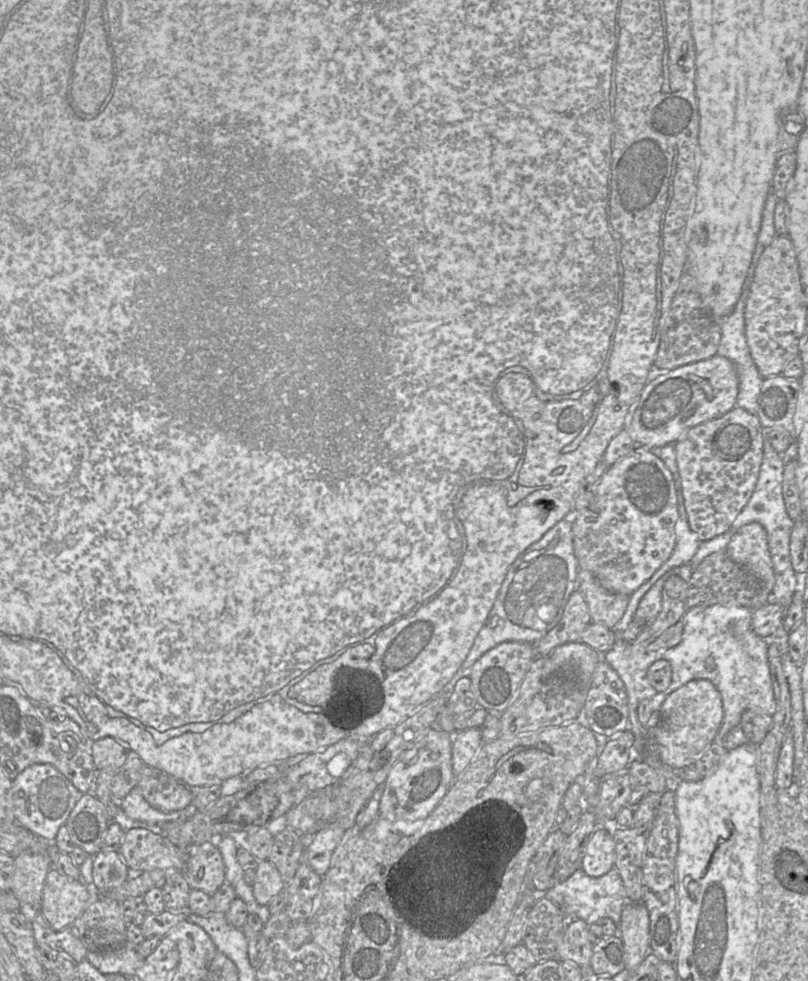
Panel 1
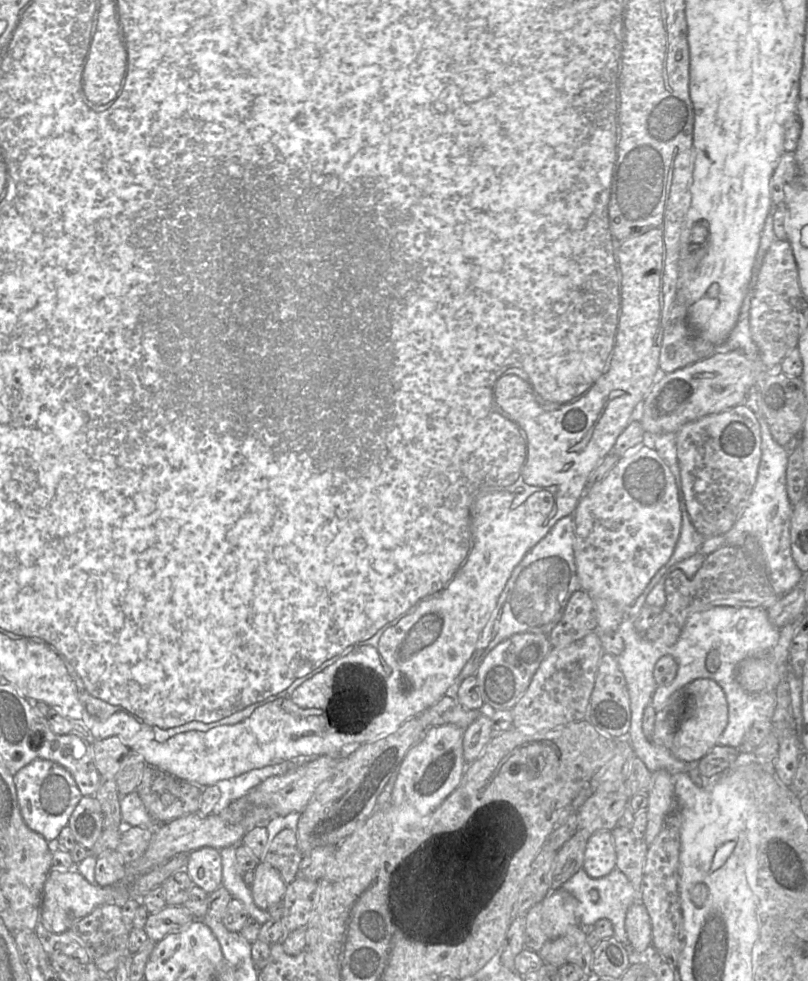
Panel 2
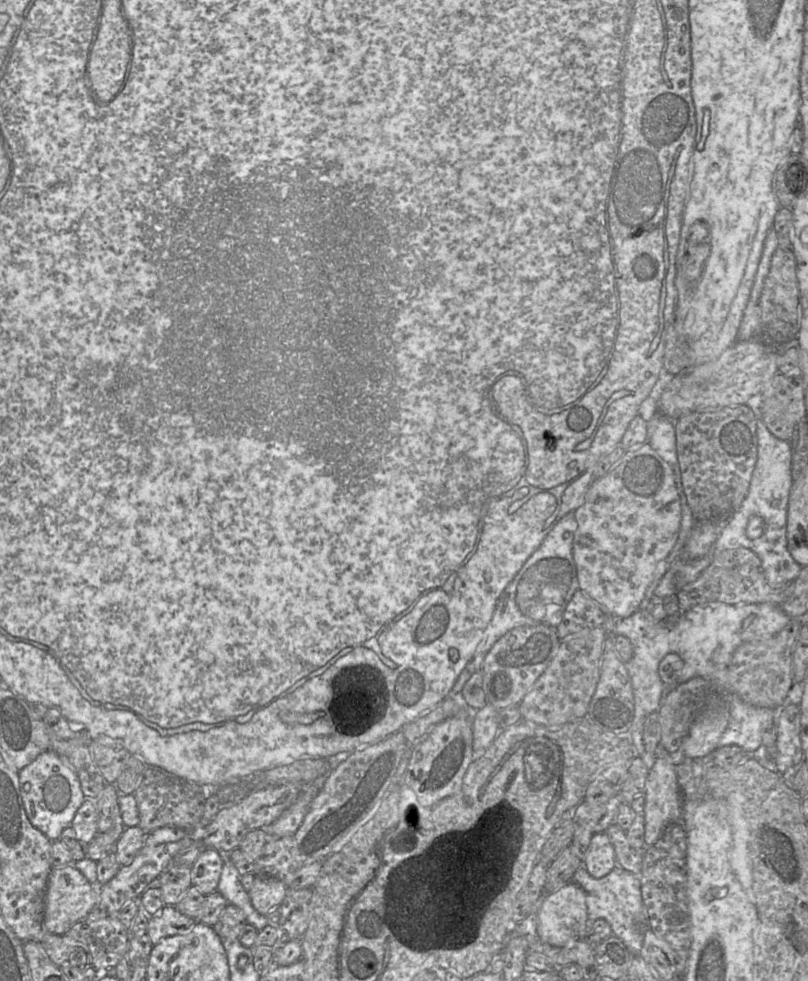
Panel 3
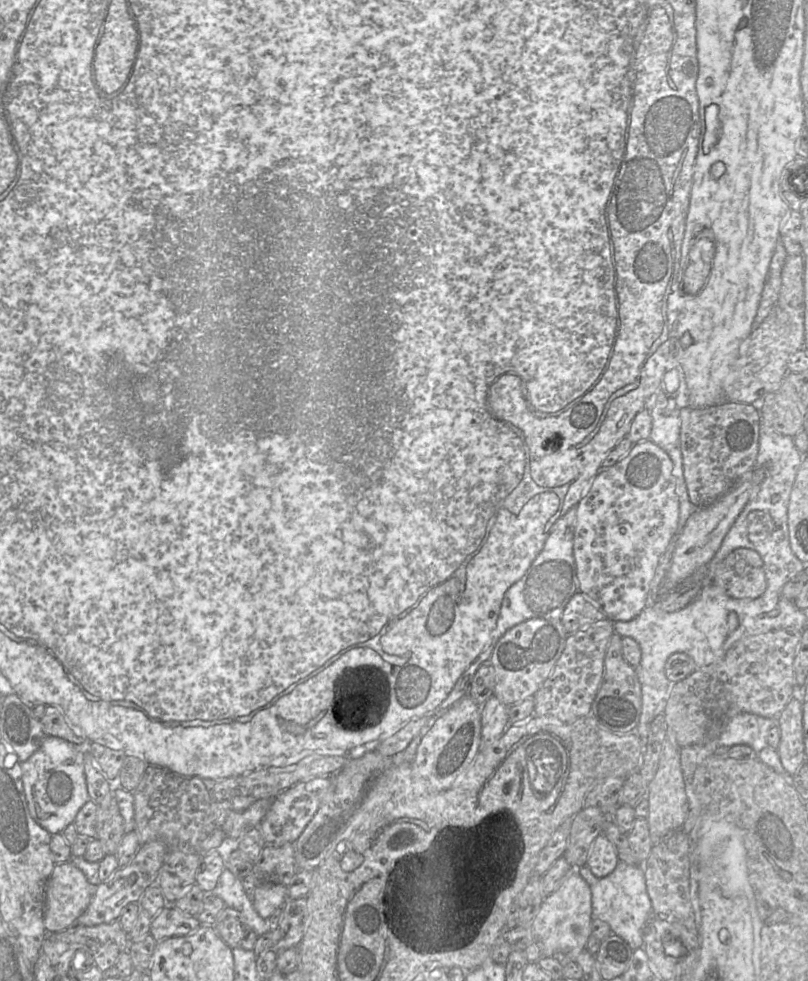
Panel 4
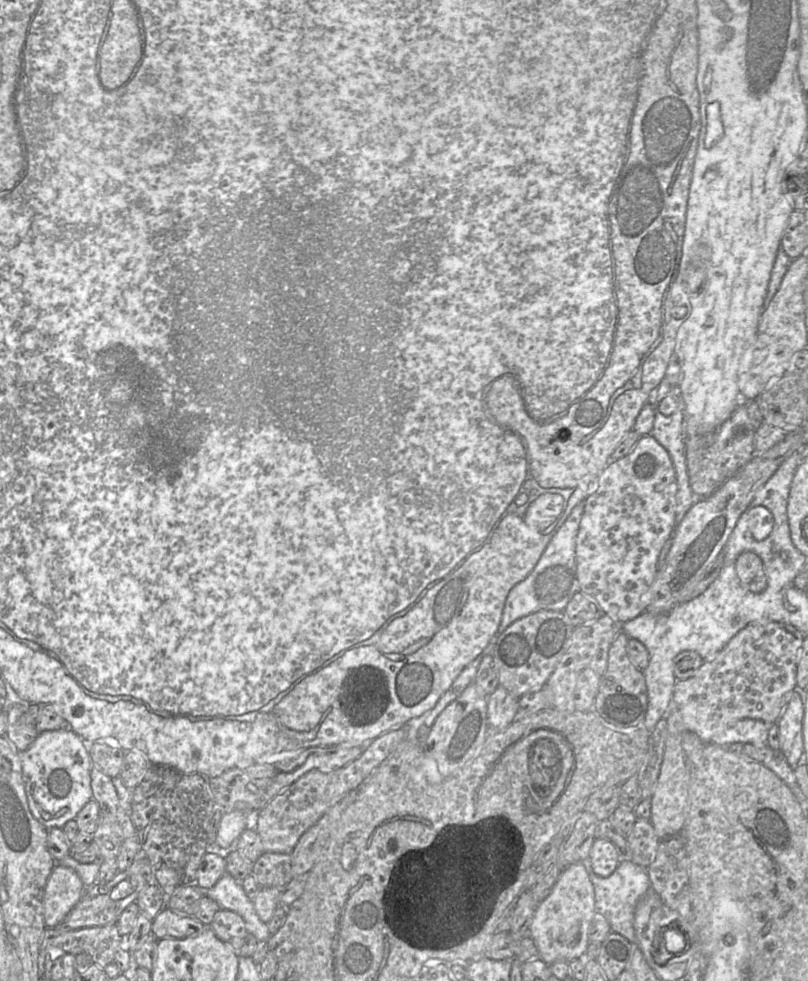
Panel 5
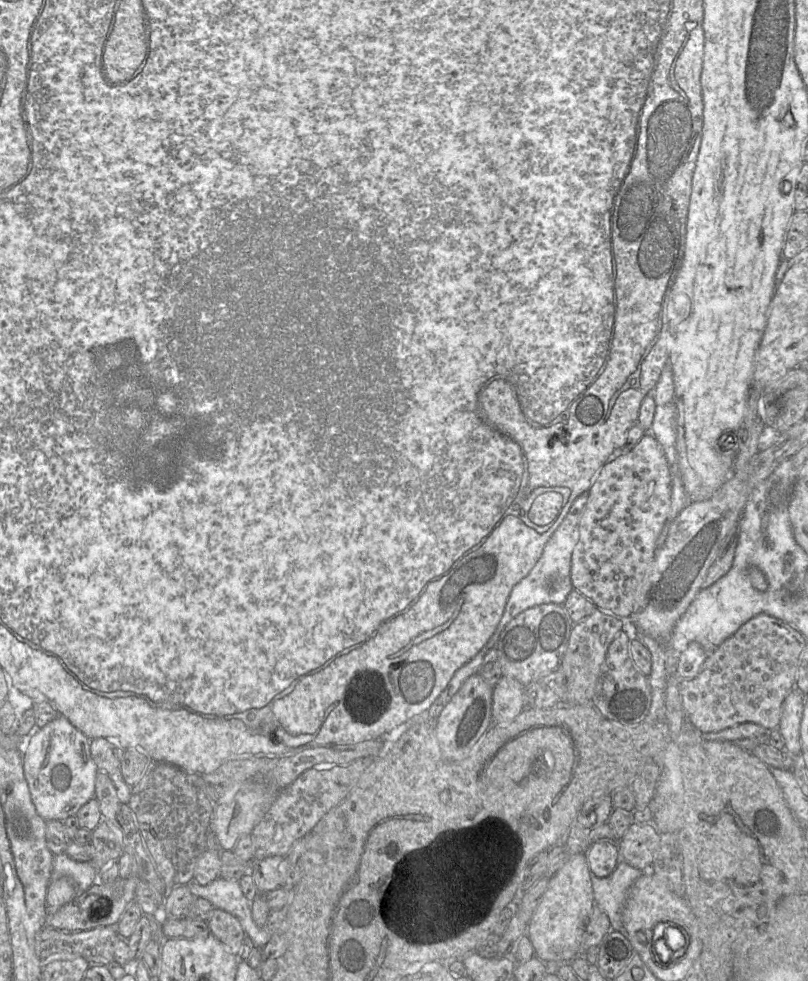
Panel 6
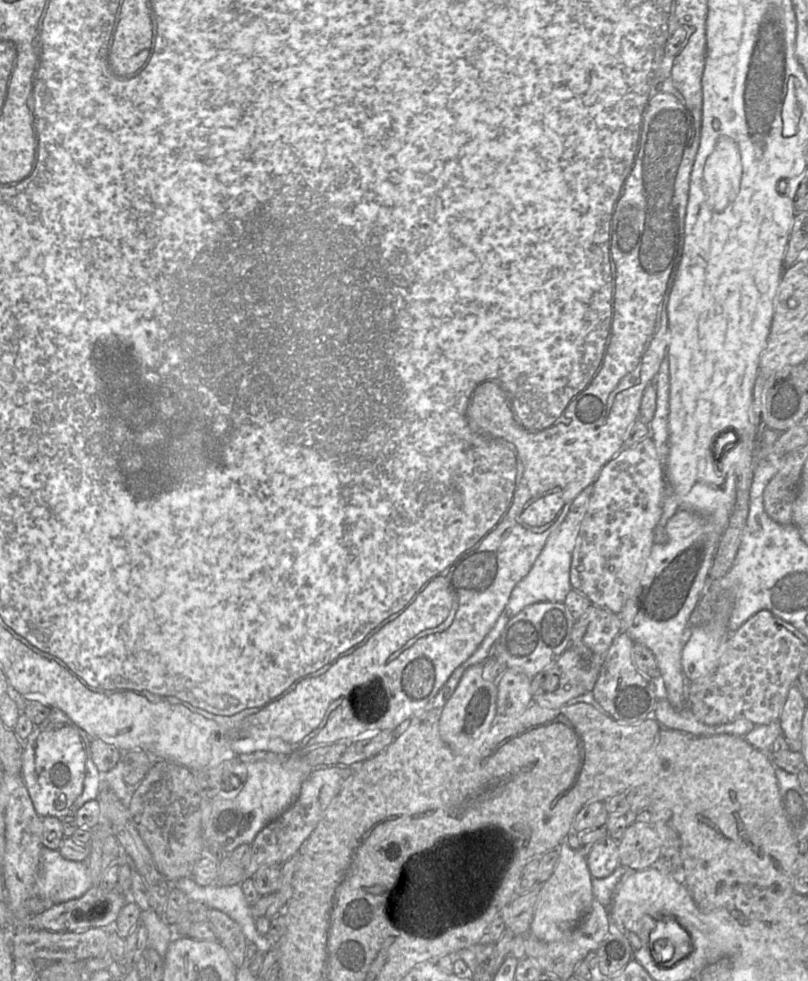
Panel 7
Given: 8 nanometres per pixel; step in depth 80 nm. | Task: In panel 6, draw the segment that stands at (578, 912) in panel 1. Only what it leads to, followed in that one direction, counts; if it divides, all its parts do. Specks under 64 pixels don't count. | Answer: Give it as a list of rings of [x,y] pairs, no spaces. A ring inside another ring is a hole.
[[[620,859],[611,875],[599,878],[591,873],[594,903],[609,918],[611,930],[621,932],[627,937],[622,923],[622,909],[628,892],[643,871],[632,867]]]

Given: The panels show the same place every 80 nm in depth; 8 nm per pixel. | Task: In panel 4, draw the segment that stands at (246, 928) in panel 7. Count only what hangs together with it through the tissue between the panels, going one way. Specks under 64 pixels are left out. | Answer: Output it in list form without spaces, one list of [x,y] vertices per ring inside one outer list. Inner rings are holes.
[[[225,868],[216,887],[206,894],[219,897],[226,907],[239,911],[244,917],[248,927],[258,936],[270,930],[268,919],[262,918],[255,910],[251,897],[249,897],[242,884],[242,880]]]

